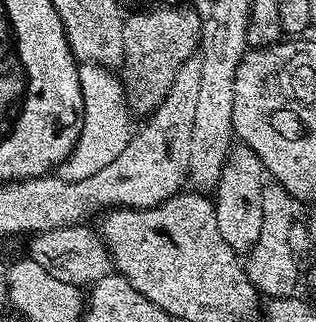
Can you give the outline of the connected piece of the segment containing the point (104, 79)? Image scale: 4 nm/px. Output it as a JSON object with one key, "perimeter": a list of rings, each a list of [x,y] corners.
{"perimeter":[[[81,63],[79,70],[84,114],[80,122],[80,137],[72,147],[72,153],[68,155],[68,159],[58,169],[59,175],[65,180],[81,180],[90,178],[90,174],[98,174],[102,166],[114,162],[114,158],[122,154],[122,150],[134,135],[133,117],[130,115],[124,95],[123,83],[117,73],[93,63]]]}

